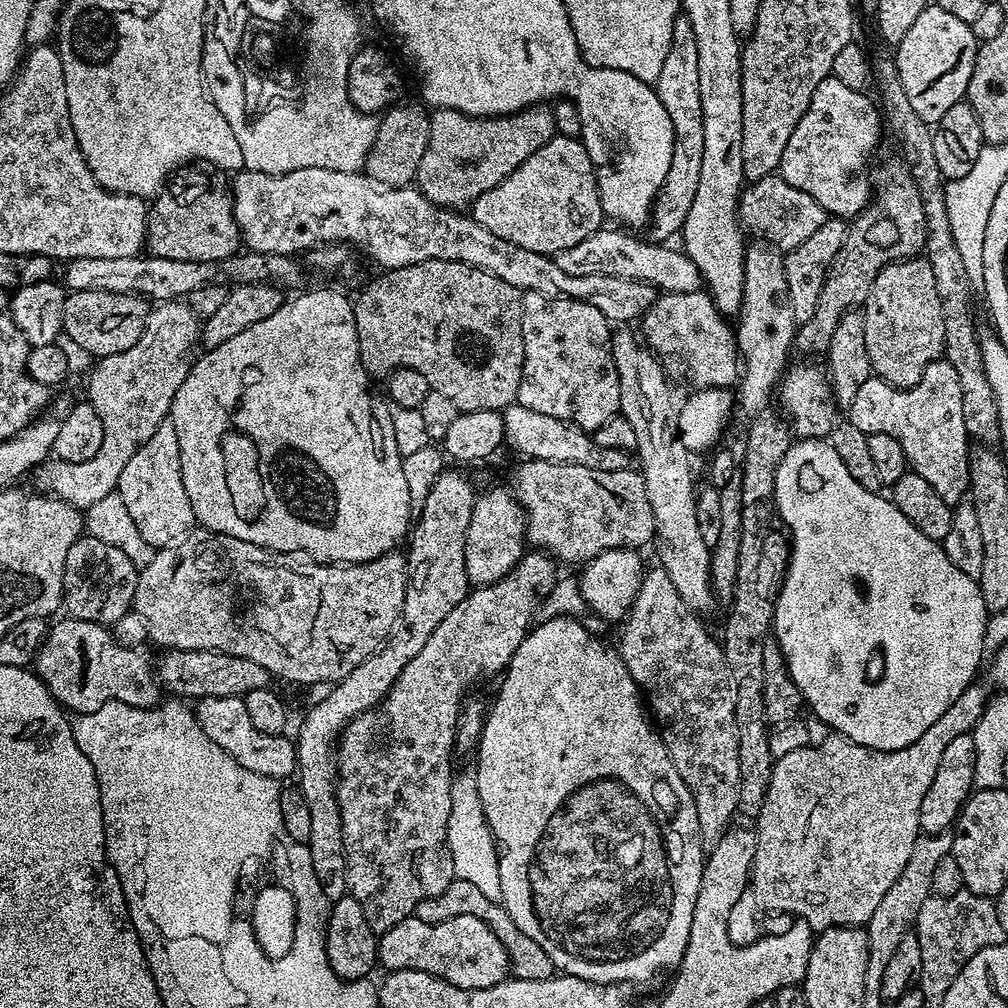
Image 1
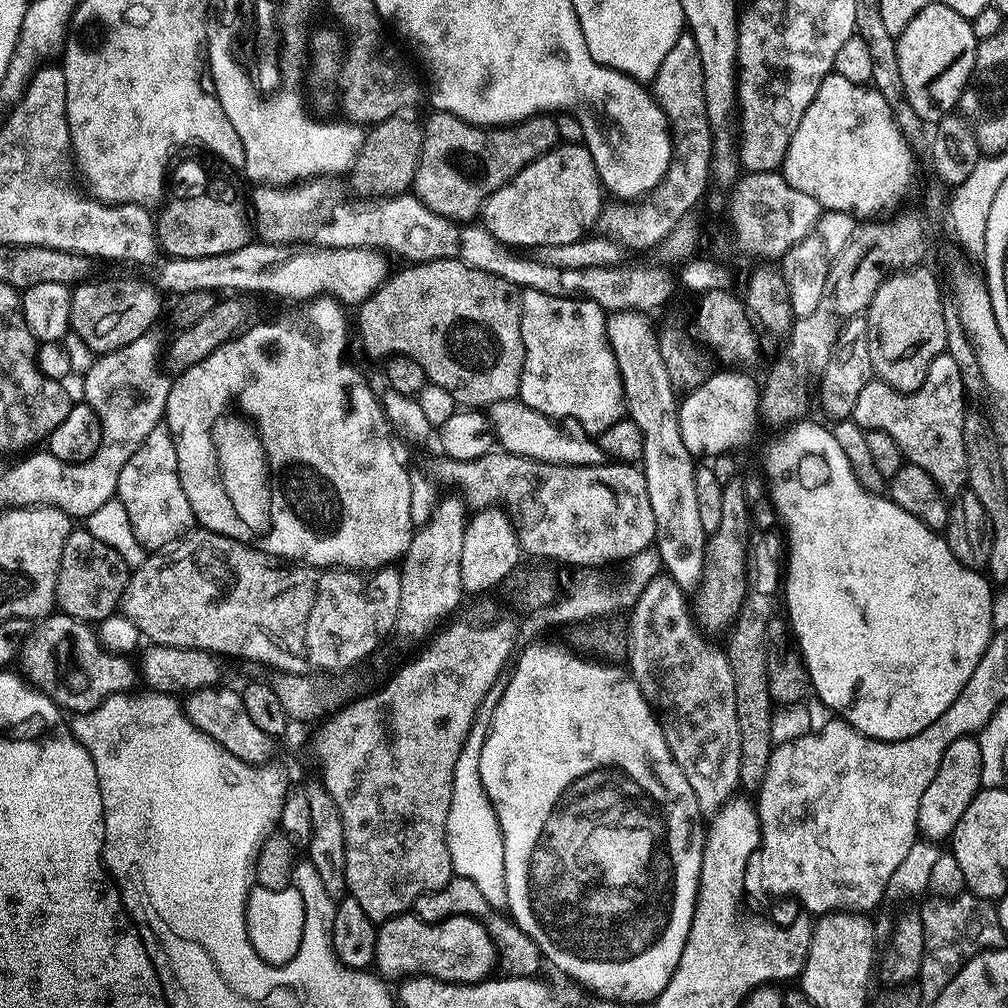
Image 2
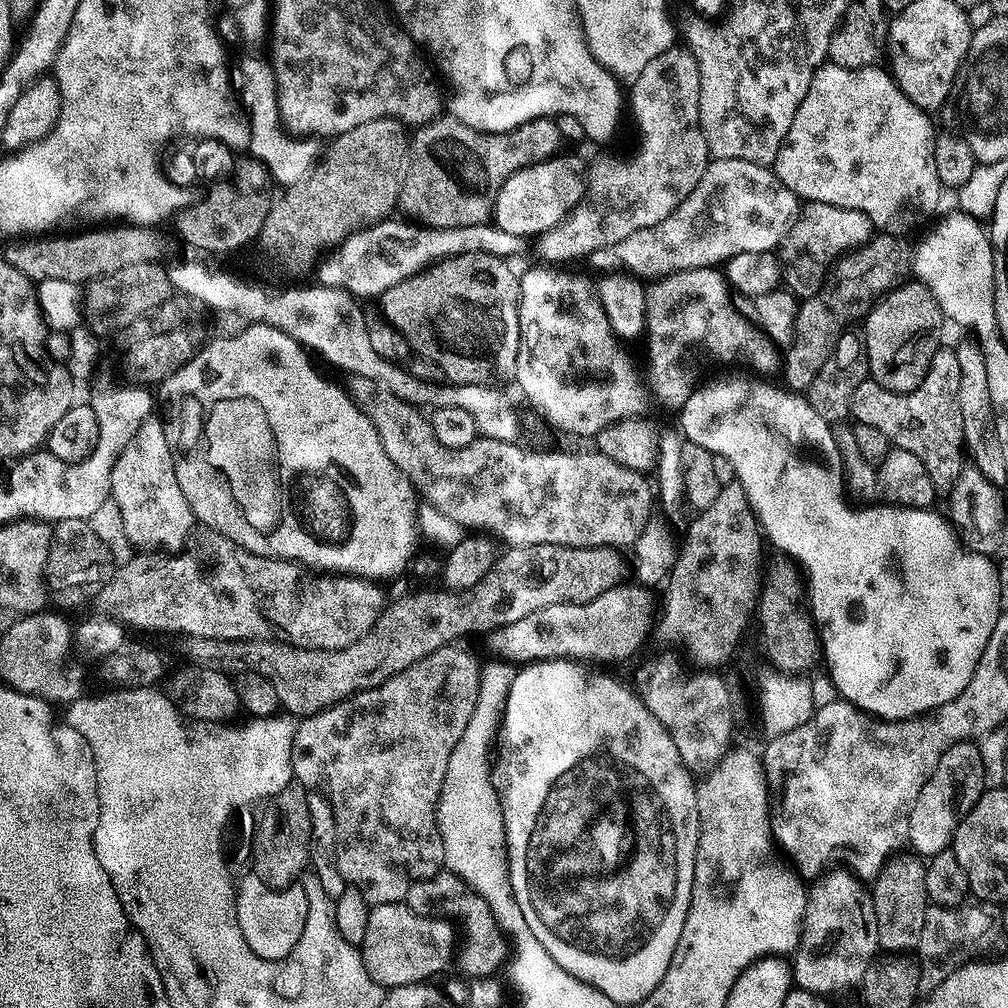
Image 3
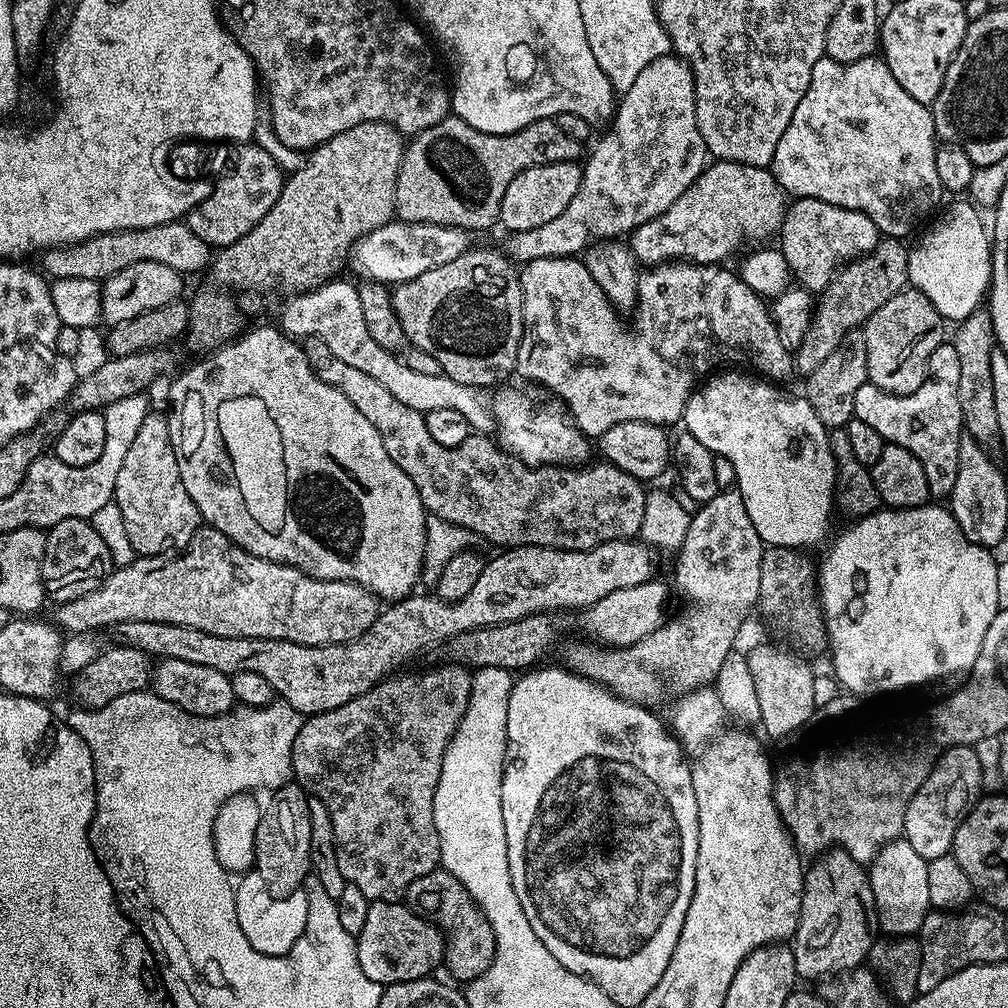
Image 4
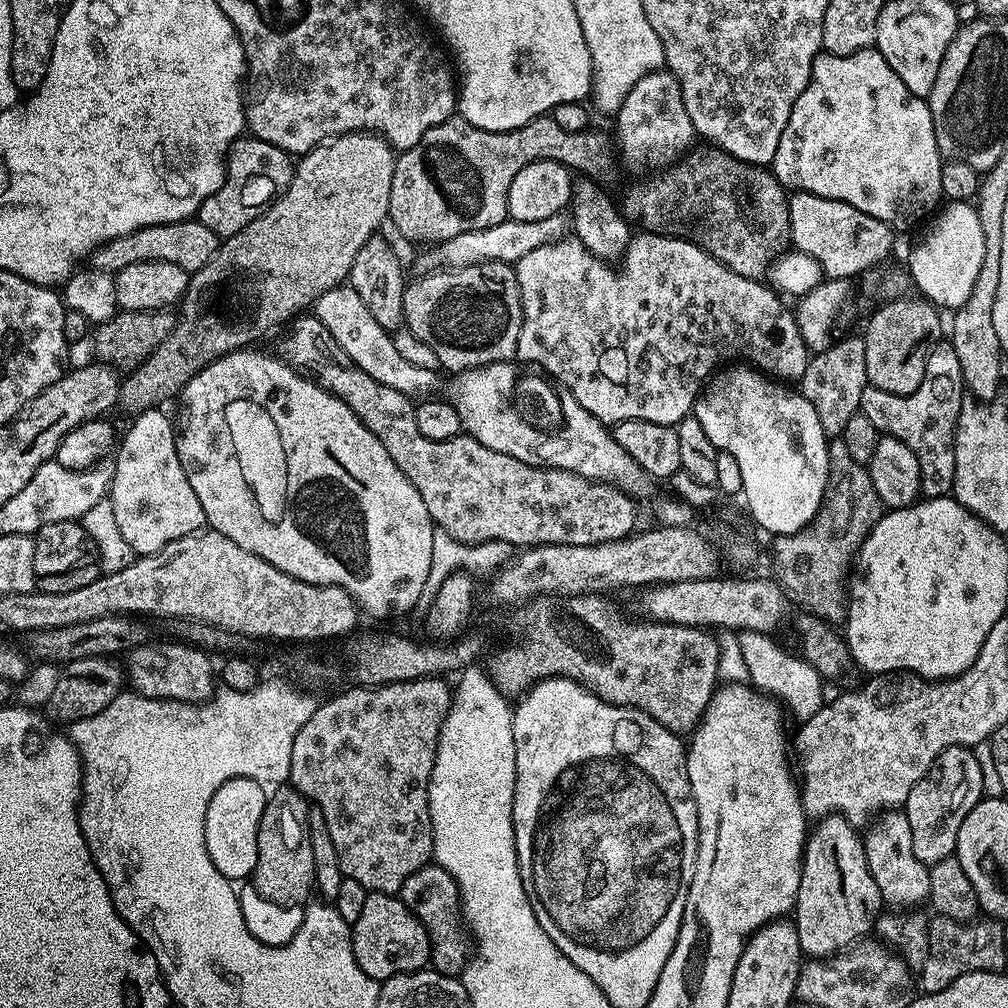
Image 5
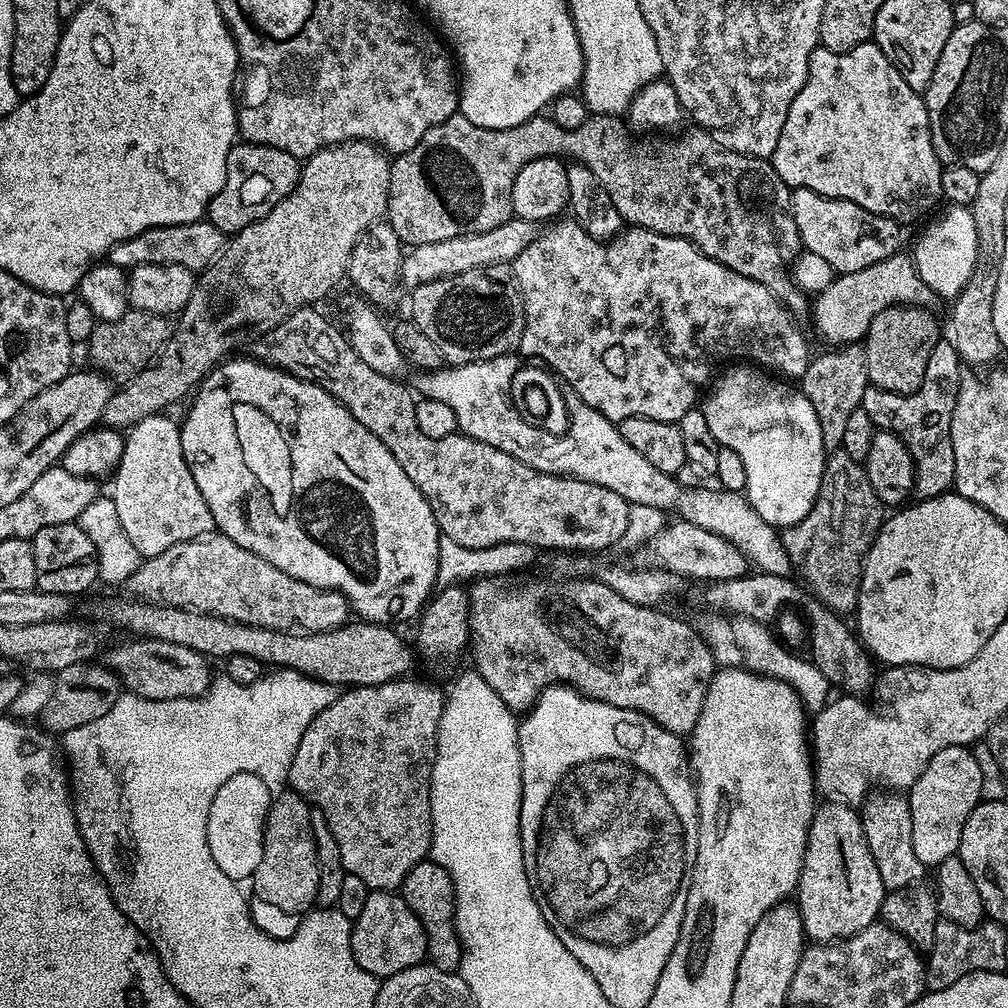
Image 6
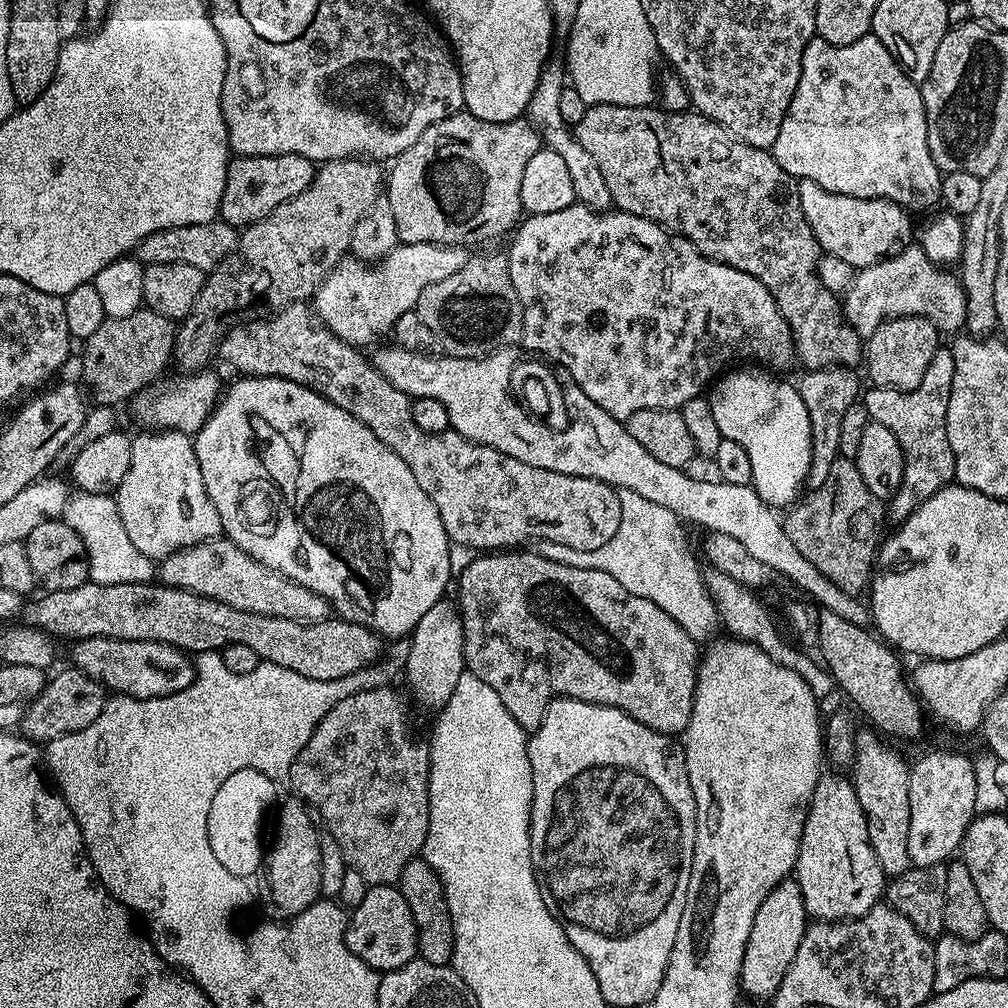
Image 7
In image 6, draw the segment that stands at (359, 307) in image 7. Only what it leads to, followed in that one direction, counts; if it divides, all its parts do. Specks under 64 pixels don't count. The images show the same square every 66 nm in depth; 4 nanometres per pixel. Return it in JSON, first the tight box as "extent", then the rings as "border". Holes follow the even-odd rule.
{"extent":[400,218,538,290],"border":[[[513,218],[502,226],[485,232],[473,232],[470,236],[446,238],[446,242],[430,242],[417,244],[407,249],[406,255],[400,262],[400,279],[405,289],[411,290],[417,284],[434,282],[444,276],[466,274],[466,270],[475,268],[489,269],[493,266],[508,266],[513,260],[534,242],[538,228],[533,221]]]}

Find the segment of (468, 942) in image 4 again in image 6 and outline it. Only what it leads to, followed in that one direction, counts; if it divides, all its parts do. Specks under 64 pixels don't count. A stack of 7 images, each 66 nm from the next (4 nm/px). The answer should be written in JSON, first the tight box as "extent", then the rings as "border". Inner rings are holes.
{"extent":[402,858,460,972],"border":[[[425,858],[406,874],[402,885],[402,895],[406,906],[414,910],[418,922],[422,922],[422,930],[426,934],[428,943],[427,963],[433,964],[438,970],[443,972],[456,972],[460,966],[460,938],[456,935],[456,902],[452,890],[452,879],[446,874],[442,866],[438,866],[436,861]]]}

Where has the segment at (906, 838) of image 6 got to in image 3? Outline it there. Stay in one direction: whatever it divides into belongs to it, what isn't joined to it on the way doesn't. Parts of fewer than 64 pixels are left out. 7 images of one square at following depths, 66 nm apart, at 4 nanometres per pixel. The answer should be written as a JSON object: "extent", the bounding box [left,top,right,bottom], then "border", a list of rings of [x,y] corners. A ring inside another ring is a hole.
{"extent":[870,859,930,954],"border":[[[900,859],[889,860],[870,888],[874,914],[878,918],[878,942],[883,951],[892,952],[888,954],[908,954],[918,946],[918,938],[922,938],[922,922],[926,922],[926,910],[930,907],[924,885],[924,864]]]}

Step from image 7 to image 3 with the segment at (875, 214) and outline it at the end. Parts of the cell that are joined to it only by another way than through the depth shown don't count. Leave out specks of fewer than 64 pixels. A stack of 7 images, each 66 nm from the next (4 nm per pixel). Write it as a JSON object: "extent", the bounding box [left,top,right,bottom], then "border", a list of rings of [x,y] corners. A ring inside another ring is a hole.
{"extent":[778,203,873,301],"border":[[[805,203],[801,207],[799,218],[784,235],[784,243],[778,249],[783,287],[801,301],[809,300],[814,294],[818,294],[834,261],[845,252],[859,248],[872,239],[873,235],[870,218],[866,218],[866,214],[858,208]]]}

